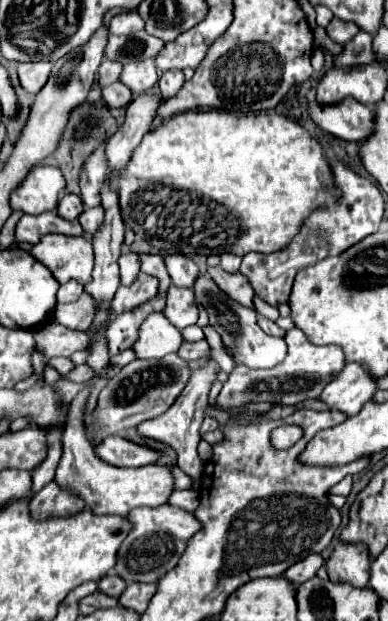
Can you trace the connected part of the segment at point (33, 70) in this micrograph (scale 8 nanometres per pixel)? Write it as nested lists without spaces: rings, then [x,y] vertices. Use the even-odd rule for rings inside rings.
[[[33,62],[33,64],[19,64],[19,80],[21,80],[21,86],[29,92],[29,94],[37,94],[49,74],[51,74],[51,68],[53,64],[51,62]]]

